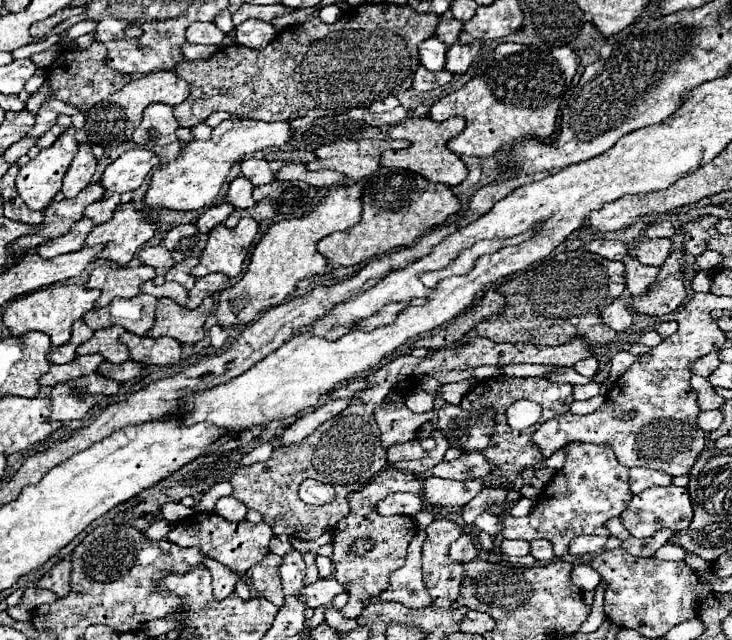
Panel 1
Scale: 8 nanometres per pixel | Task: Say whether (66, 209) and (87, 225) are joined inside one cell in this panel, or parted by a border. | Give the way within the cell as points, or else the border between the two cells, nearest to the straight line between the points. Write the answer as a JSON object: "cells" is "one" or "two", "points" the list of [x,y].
{"cells":"two","points":[[37,248],[40,245],[45,245],[53,238],[67,234],[84,217]]}

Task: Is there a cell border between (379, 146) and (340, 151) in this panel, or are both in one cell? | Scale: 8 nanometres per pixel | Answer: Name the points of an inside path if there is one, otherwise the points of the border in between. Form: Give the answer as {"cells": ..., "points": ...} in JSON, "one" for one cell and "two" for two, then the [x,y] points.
{"cells":"one","points":[[368,160]]}

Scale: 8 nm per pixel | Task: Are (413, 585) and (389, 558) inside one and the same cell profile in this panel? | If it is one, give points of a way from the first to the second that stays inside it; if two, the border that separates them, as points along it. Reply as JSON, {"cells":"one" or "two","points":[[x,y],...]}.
{"cells":"two","points":[[364,607],[364,603],[371,596],[381,593],[387,587],[390,575],[405,566],[407,548],[411,540],[417,535],[418,530]]}

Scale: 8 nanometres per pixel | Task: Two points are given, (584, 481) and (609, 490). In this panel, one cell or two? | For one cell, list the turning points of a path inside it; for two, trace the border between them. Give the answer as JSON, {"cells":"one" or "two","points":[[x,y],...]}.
{"cells":"one","points":[[597,483]]}

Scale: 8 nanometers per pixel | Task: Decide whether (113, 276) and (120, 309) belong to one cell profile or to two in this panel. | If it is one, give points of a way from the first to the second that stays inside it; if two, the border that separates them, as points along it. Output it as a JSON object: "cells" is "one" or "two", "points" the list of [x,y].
{"cells":"two","points":[[94,309],[104,308],[105,306],[107,306],[107,304],[110,304],[114,299],[134,298],[135,296],[138,296],[142,293]]}

